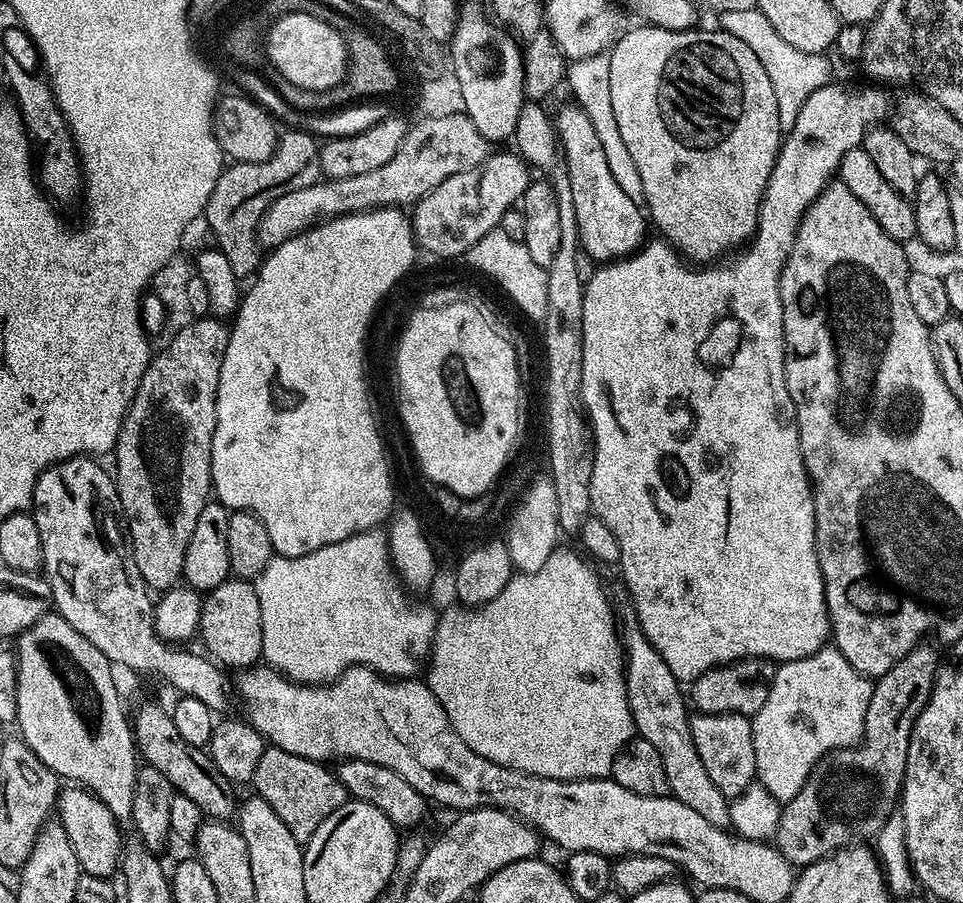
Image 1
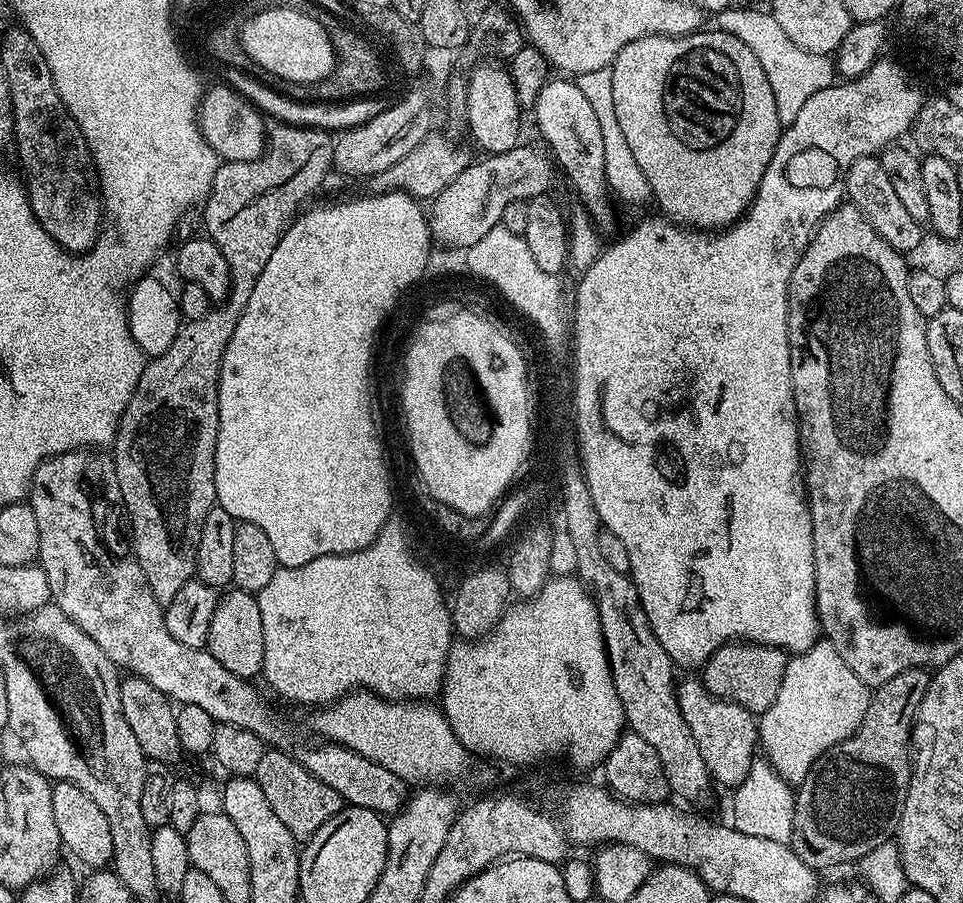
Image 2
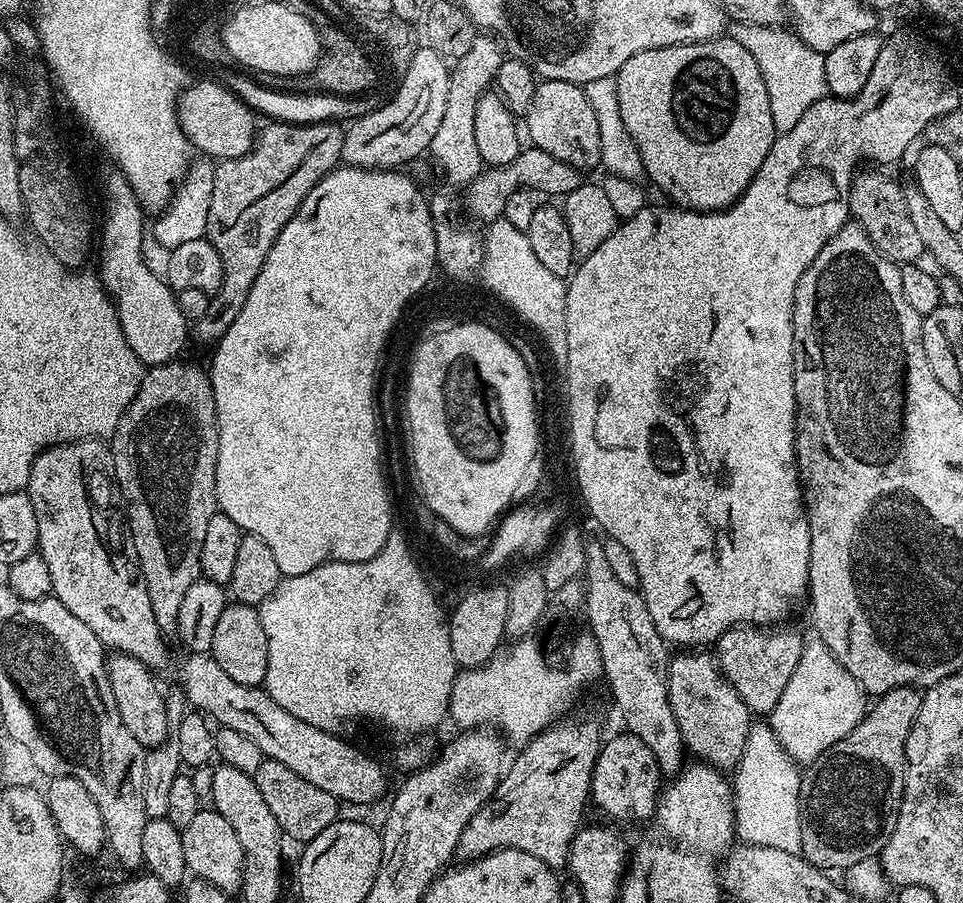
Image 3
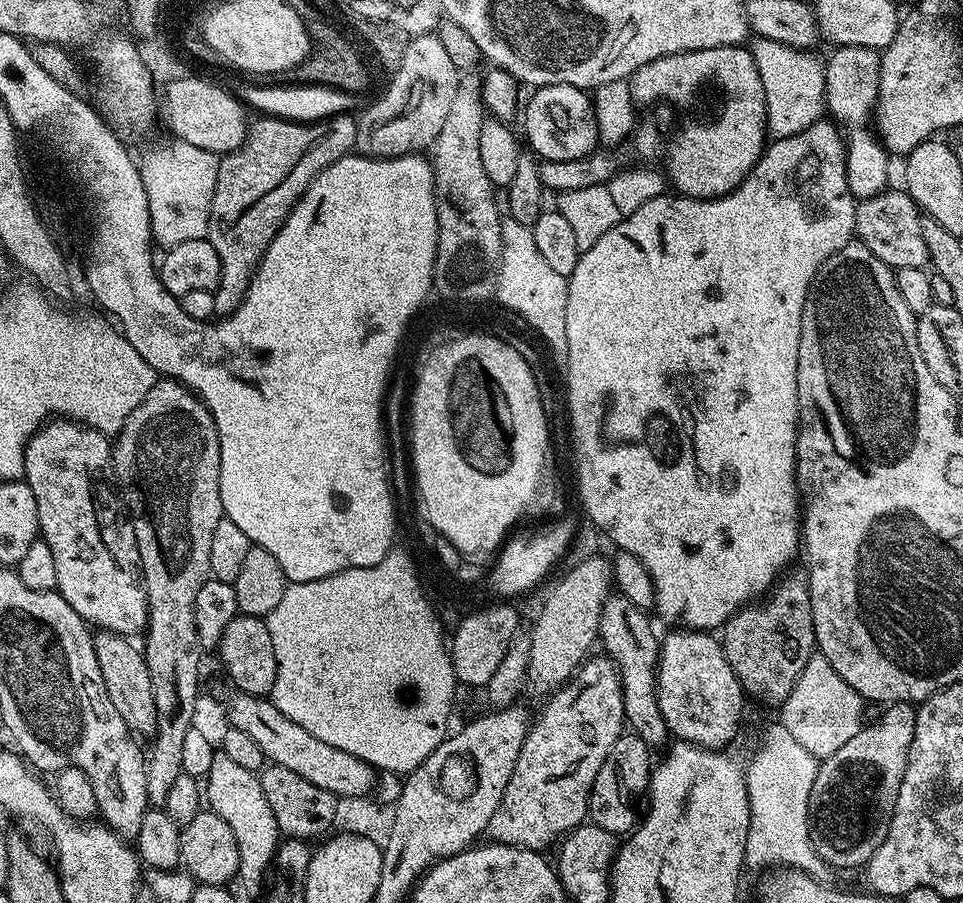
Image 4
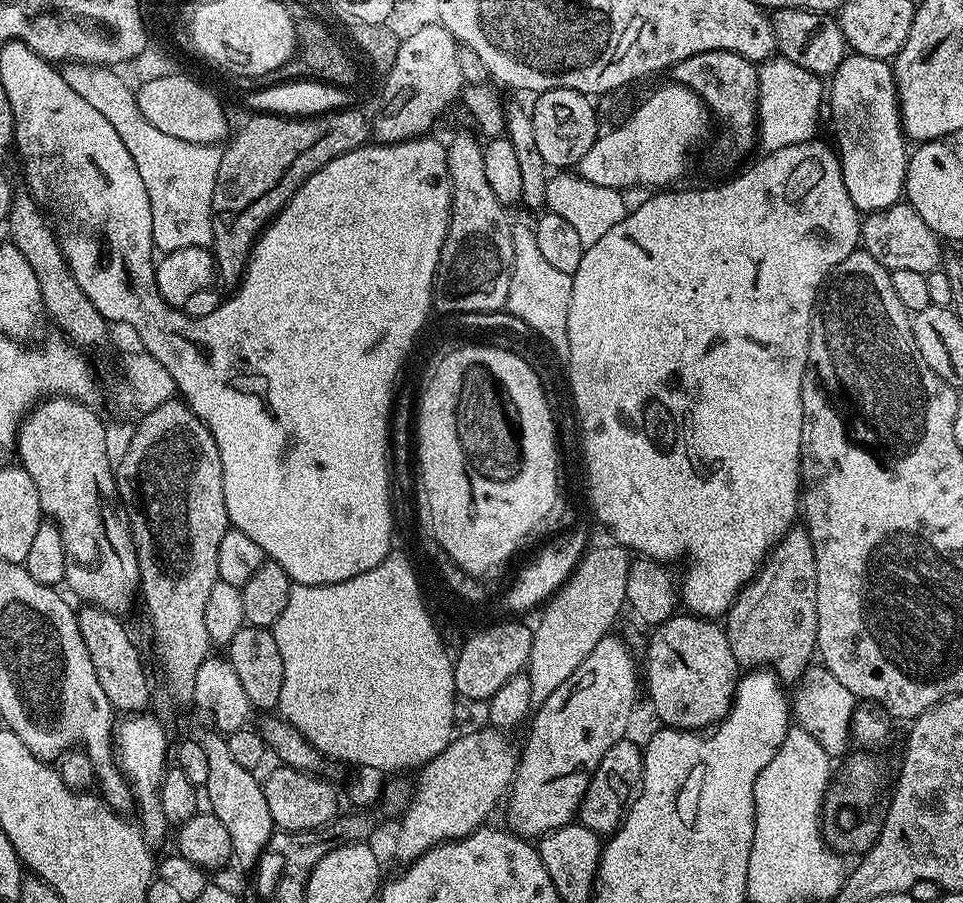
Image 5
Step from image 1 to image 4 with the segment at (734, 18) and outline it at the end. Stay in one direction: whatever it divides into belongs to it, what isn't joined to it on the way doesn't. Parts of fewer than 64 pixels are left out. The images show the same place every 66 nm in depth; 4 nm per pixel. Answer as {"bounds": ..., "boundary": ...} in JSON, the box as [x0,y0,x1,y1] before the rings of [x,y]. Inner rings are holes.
{"bounds":[750,39,826,138],"boundary":[[[755,39],[750,51],[766,94],[767,131],[775,138],[792,137],[821,119],[826,105],[824,64],[809,51],[786,46],[772,39]]]}

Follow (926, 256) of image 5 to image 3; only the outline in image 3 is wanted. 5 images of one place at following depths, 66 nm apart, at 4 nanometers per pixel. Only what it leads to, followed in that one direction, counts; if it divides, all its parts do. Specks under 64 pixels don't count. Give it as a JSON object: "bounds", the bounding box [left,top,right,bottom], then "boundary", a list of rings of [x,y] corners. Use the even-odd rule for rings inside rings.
{"bounds":[848,172,925,266],"boundary":[[[864,172],[852,181],[852,188],[848,191],[848,210],[851,219],[874,242],[874,246],[898,266],[901,264],[915,264],[925,255],[922,238],[916,233],[914,222],[906,210],[906,198],[903,187],[895,184],[888,176],[880,172]]]}

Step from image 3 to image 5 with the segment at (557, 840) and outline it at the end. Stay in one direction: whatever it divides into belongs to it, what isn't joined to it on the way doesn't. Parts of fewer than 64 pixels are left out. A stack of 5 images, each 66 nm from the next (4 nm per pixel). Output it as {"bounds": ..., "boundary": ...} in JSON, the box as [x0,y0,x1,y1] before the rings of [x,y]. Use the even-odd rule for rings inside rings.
{"bounds":[507,634,638,838],"boundary":[[[609,634],[590,650],[586,662],[558,686],[535,709],[531,717],[532,729],[528,732],[528,742],[518,756],[516,777],[510,785],[507,797],[508,816],[512,819],[511,827],[524,838],[543,838],[564,824],[573,823],[580,811],[580,803],[592,781],[594,770],[598,770],[598,762],[614,746],[614,742],[625,739],[629,735],[628,723],[632,720],[632,711],[636,708],[636,676],[638,680],[638,660],[632,657],[628,644],[619,640],[616,634]]]}

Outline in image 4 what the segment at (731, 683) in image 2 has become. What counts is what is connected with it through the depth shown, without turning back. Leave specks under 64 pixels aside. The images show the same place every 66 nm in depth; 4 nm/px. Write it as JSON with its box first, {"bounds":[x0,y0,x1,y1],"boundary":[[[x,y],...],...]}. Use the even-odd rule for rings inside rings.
{"bounds":[722,566,817,705],"boundary":[[[792,566],[786,575],[767,593],[766,598],[753,602],[743,608],[736,609],[735,614],[722,625],[722,643],[726,662],[730,662],[730,670],[738,678],[749,697],[757,696],[768,704],[783,705],[785,698],[794,690],[806,662],[817,651],[816,635],[814,634],[814,614],[810,610],[810,594],[808,578],[803,567]]]}

